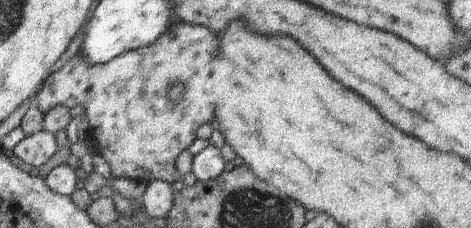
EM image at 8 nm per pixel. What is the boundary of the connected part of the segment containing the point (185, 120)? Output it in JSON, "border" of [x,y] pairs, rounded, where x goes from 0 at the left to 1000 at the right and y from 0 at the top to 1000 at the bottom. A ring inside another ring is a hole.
{"border":[[[367,92],[357,132],[314,202],[272,224],[214,281],[191,281],[178,268],[178,246],[166,232],[151,254],[123,316],[117,316],[93,355],[76,425],[76,465],[93,504],[117,465],[144,474],[176,461],[185,513],[185,553],[193,575],[193,610],[202,618],[202,662],[231,715],[242,785],[274,785],[274,794],[350,789],[361,807],[386,789],[389,776],[374,737],[374,689],[397,658],[416,610],[416,575],[452,522],[448,478],[427,504],[401,504],[401,382],[406,338],[431,338],[435,303],[456,276],[465,241],[465,197],[456,154],[423,110]],[[372,360],[384,360],[395,404],[397,443],[359,447],[357,399]]]}

